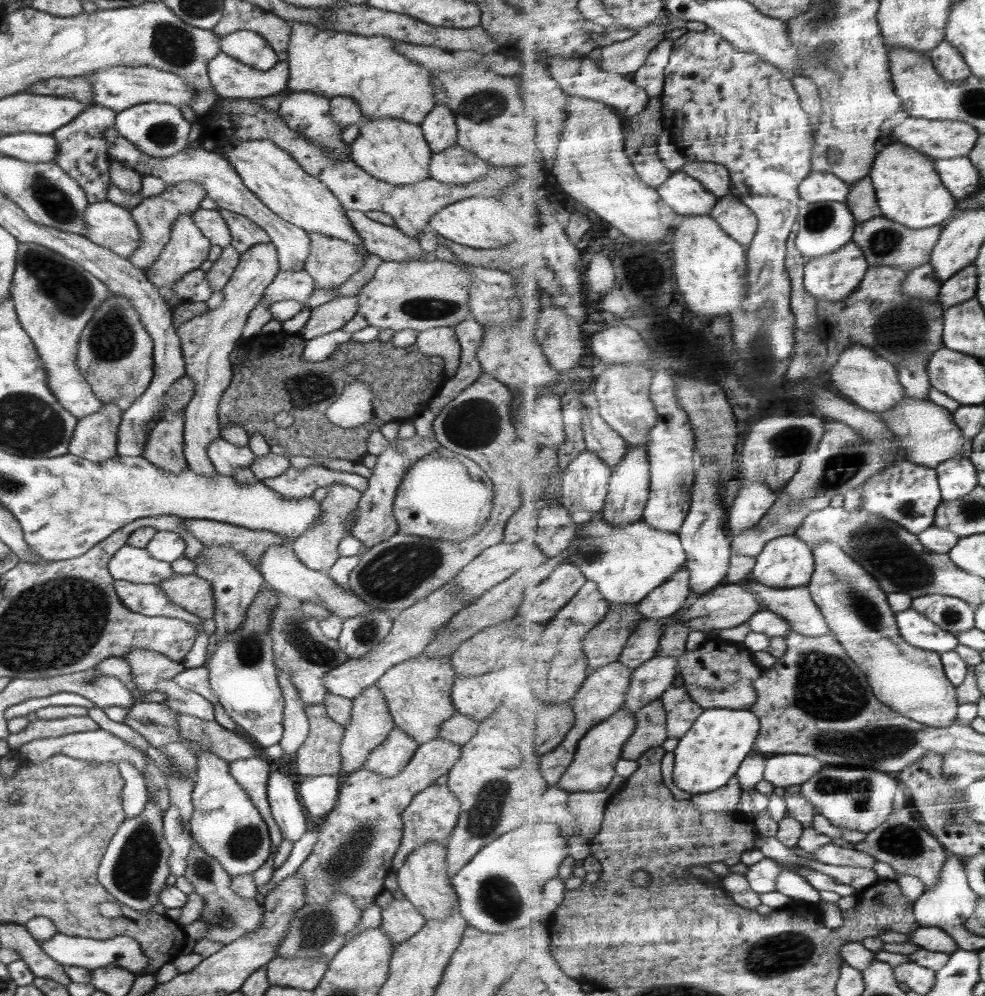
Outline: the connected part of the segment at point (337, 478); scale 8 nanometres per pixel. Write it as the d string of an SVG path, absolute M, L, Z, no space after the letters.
M290 466L285 474L280 474L276 478L261 479L261 481L274 492L281 494L283 498L302 500L310 498L317 488L333 483L351 486L360 493L366 492L368 479L369 477L364 475L328 470L322 466L310 466L302 470Z

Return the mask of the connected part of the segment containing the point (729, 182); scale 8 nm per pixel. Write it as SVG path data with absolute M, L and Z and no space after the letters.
M691 161L683 168L683 171L701 180L720 199L733 190L733 175L726 165L717 162Z

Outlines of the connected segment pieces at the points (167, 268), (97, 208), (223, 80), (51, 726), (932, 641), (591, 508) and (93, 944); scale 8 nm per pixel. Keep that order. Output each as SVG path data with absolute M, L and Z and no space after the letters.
M189 212L178 217L178 220L172 225L169 242L162 249L161 255L150 265L144 274L146 278L159 290L162 298L171 306L172 309L178 307L179 300L175 297L173 286L180 280L184 274L191 270L198 269L199 266L208 260L210 252L210 241L202 234L202 231L194 224L193 218Z
M106 200L92 202L85 210L86 238L111 250L122 258L129 258L141 243L141 234L128 209Z
M220 51L210 59L207 67L207 75L214 92L221 98L259 99L272 95L280 97L282 102L292 93L287 85L289 79L289 64L287 62L278 61L278 64L275 64L274 68L270 70L256 70Z
M88 715L67 716L66 718L54 720L37 719L34 722L29 722L22 731L16 734L9 733L6 742L11 750L16 750L31 740L56 738L74 731L86 732L98 728L96 721Z
M910 609L898 613L897 619L902 636L914 646L941 653L958 648L959 638L955 634L944 630L918 610Z
M589 449L571 463L563 480L562 503L572 512L574 522L581 527L586 526L603 510L609 497L612 477L612 467Z
M57 933L50 940L46 940L41 948L50 958L60 964L84 967L89 971L106 965L116 965L136 975L141 974L149 965L149 958L140 949L140 944L128 936L116 936L106 941L98 941L92 938L77 938Z

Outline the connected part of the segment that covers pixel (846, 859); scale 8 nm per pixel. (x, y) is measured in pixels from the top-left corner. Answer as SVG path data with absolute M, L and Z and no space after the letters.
M830 842L814 853L814 861L824 862L825 864L834 864L836 866L856 866L873 869L878 864L877 858L861 852L858 848L841 848Z

